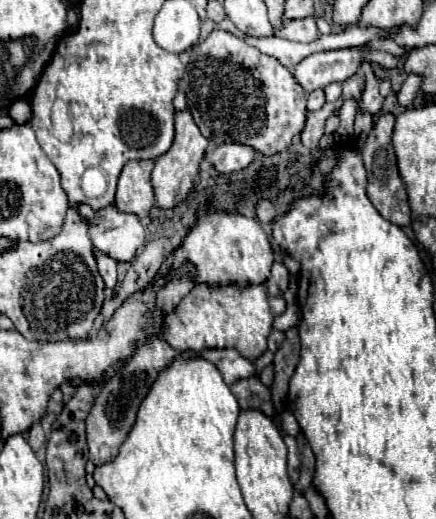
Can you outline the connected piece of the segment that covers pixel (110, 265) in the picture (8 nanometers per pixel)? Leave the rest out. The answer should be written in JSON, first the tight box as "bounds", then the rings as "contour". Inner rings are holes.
{"bounds":[95,250,117,290],"contour":[[[95,250],[95,258],[97,258],[97,266],[99,266],[99,274],[103,276],[103,282],[109,290],[115,288],[117,284],[117,262],[113,258],[109,258],[107,254]]]}

